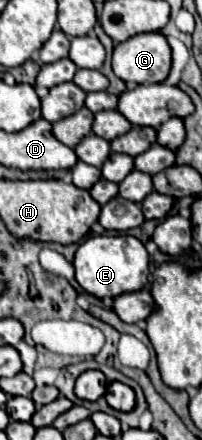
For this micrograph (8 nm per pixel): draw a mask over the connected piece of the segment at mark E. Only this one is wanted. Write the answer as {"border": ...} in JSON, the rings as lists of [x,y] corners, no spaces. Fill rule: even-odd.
{"border":[[[90,236],[86,242],[82,242],[74,254],[74,270],[76,270],[76,282],[80,288],[96,298],[114,298],[124,292],[140,290],[144,284],[148,284],[150,276],[150,256],[144,248],[144,244],[134,236]]]}

